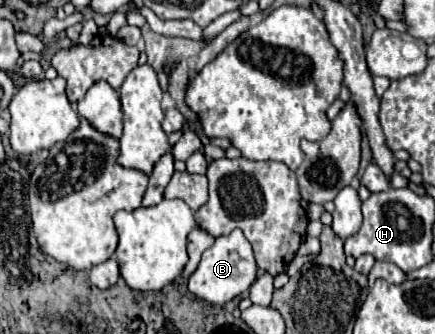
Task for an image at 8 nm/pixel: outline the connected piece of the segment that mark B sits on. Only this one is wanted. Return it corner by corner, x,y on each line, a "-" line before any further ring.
235,229
231,235
217,237
215,243
207,251
203,251
199,267
189,277
189,291
207,303
225,305
233,297
249,291
255,279
257,279
257,265
253,259
251,245
241,233
241,229

